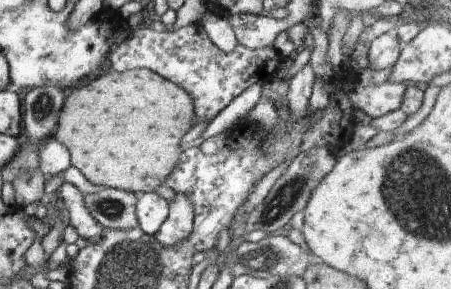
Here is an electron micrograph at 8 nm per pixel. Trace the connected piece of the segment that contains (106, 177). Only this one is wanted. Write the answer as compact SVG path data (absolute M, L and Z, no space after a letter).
M111 67L99 78L66 92L54 138L69 151L71 165L93 185L123 189L134 194L153 193L165 185L168 176L180 163L185 148L181 141L194 126L194 110L190 94L157 73L147 69L120 73Z

